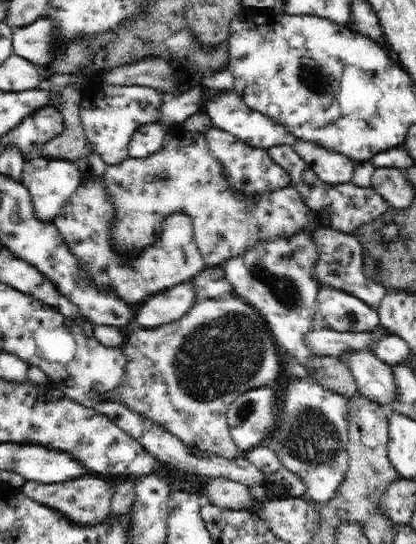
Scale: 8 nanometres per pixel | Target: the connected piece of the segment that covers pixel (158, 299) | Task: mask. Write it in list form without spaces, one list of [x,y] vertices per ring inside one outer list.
[[[192,280],[186,281],[145,300],[134,320],[143,328],[156,328],[178,320],[197,301]]]

